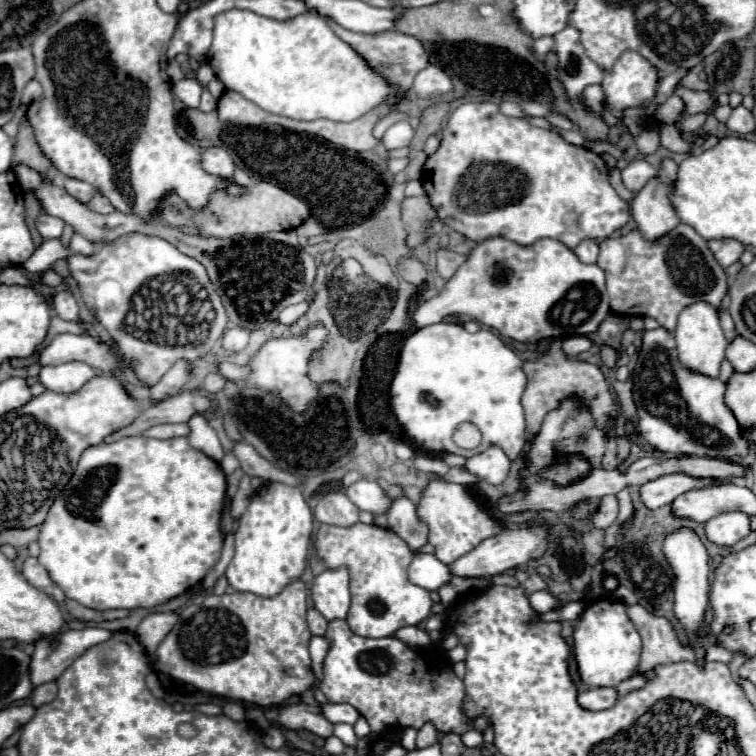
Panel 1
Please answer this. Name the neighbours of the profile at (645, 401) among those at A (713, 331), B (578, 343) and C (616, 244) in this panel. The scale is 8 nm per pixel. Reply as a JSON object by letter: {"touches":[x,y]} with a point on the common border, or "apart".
{"A":{"touches":[684,365]},"B":"apart","C":{"touches":[666,328]}}

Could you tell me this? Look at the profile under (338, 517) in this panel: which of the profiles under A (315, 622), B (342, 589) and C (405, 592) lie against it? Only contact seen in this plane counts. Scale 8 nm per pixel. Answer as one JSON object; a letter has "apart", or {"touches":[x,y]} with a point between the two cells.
{"A":"apart","B":"apart","C":{"touches":[338,525]}}

